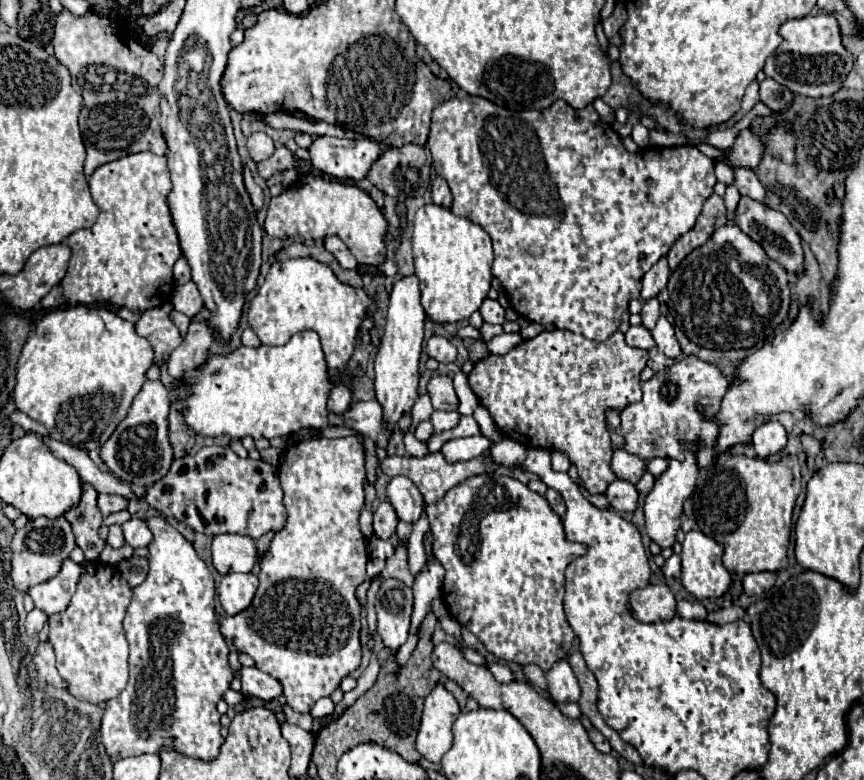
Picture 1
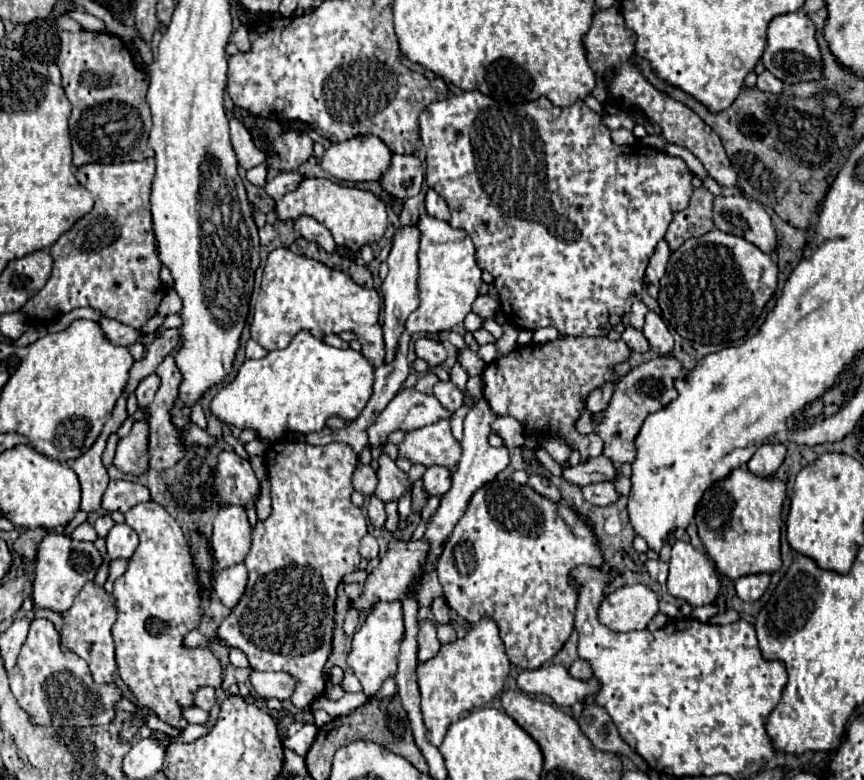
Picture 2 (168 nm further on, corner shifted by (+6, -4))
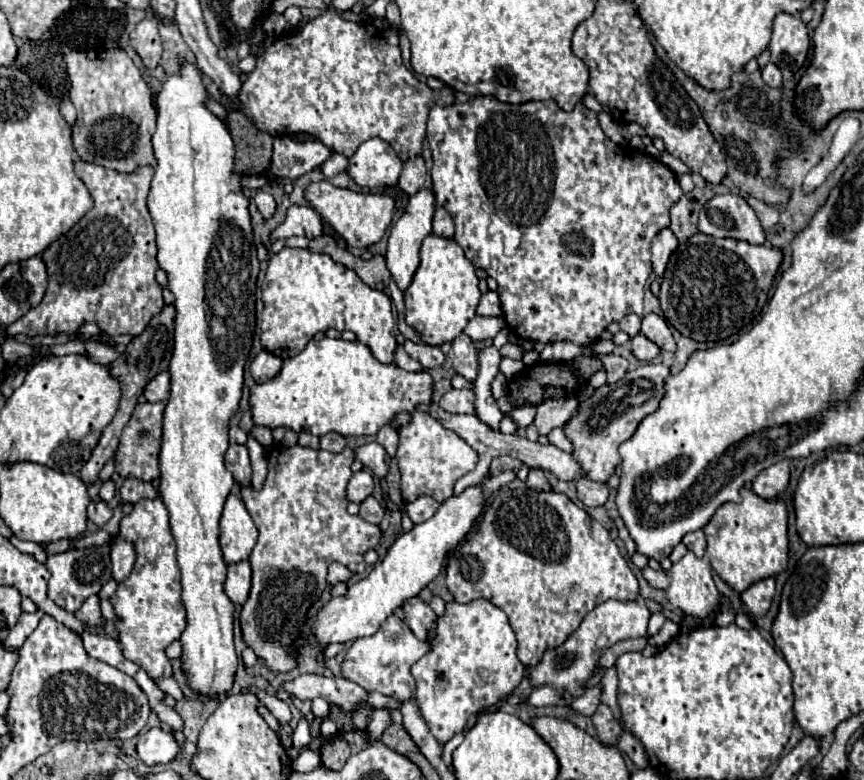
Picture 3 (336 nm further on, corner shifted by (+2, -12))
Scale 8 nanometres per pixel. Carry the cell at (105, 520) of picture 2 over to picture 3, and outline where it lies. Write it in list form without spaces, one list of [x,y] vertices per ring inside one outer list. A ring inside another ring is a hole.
[[[97,502],[97,504],[89,504],[89,508],[87,508],[87,516],[89,516],[89,520],[93,520],[99,528],[103,528],[109,520],[111,520],[111,516],[113,516],[113,512],[109,510],[109,506],[105,504],[105,502]]]

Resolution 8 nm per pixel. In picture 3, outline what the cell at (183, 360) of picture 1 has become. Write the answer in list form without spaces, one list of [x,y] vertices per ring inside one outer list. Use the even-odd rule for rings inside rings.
[[[167,401],[159,403],[138,403],[135,407],[135,414],[131,416],[123,436],[121,444],[115,454],[115,464],[117,472],[121,478],[139,478],[139,480],[159,480],[159,450],[161,450],[162,428],[163,428],[163,410]]]

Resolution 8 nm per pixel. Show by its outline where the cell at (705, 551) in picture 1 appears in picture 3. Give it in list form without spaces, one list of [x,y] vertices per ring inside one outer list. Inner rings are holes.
[[[687,552],[667,572],[667,600],[685,616],[705,618],[719,604],[719,590],[711,578],[711,564]]]

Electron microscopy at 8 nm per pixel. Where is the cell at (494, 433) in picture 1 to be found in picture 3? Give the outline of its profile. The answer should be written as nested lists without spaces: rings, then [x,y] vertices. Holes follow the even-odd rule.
[[[459,334],[451,342],[449,358],[453,362],[453,370],[457,374],[461,374],[465,380],[473,382],[477,378],[477,350],[475,350],[473,342],[469,340],[469,336]]]

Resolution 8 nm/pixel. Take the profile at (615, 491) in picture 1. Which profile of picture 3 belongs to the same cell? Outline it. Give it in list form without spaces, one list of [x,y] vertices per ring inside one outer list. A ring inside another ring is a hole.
[[[581,478],[577,480],[575,486],[577,486],[577,496],[585,506],[603,506],[609,498],[607,484],[593,482],[589,478]]]

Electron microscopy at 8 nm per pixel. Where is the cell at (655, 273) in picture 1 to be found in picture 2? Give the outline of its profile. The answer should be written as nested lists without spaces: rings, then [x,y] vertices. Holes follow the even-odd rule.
[[[661,240],[649,260],[649,266],[647,266],[647,274],[645,274],[645,284],[659,284],[661,276],[665,274],[665,268],[667,268],[667,260],[671,256],[671,250],[669,250],[669,244],[665,240]]]

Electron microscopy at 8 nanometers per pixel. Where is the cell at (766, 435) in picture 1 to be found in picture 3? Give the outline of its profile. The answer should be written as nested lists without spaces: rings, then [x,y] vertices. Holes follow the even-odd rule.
[[[789,460],[775,462],[773,466],[761,470],[753,480],[753,492],[765,500],[775,498],[789,484]]]

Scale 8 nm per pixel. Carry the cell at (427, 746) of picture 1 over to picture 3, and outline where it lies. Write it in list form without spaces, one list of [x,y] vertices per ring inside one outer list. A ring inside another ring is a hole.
[[[487,600],[447,604],[447,612],[437,620],[431,650],[411,668],[417,682],[415,700],[421,716],[441,746],[449,742],[455,732],[463,730],[473,714],[499,704],[519,686],[525,666],[517,660],[515,650],[515,634],[505,612],[497,606]]]

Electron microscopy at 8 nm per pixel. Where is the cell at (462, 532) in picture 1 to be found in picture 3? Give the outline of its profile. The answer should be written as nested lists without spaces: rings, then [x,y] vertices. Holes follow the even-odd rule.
[[[529,488],[499,490],[489,502],[475,536],[449,558],[445,582],[455,602],[469,604],[485,598],[507,614],[517,636],[517,658],[527,668],[537,666],[547,650],[561,646],[597,604],[611,598],[635,600],[639,594],[635,574],[619,554],[609,532],[597,520],[573,504],[565,494],[535,492]]]

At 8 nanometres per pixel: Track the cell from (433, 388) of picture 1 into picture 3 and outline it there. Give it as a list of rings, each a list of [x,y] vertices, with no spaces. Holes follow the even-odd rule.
[[[469,388],[463,390],[449,390],[443,394],[443,398],[439,400],[439,406],[447,412],[455,412],[455,414],[473,414],[473,400],[475,394]]]

